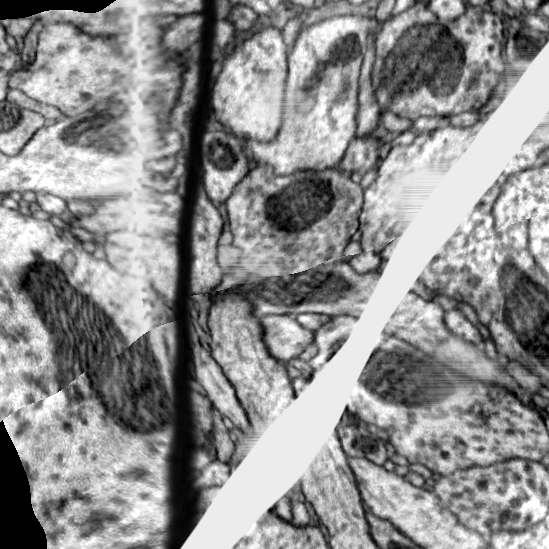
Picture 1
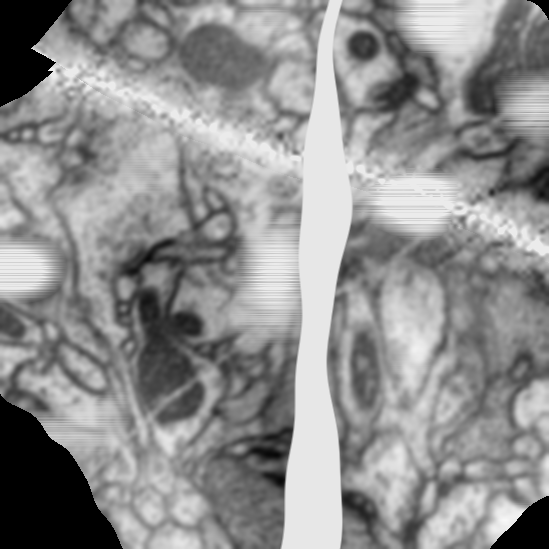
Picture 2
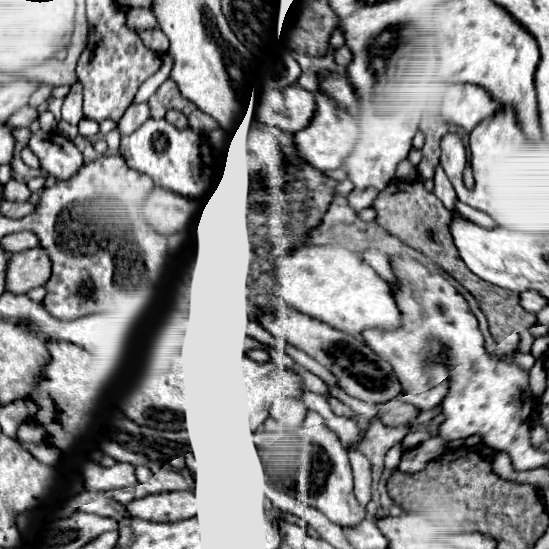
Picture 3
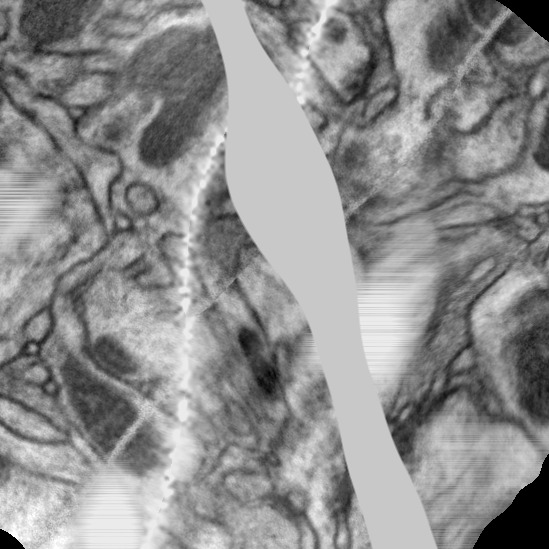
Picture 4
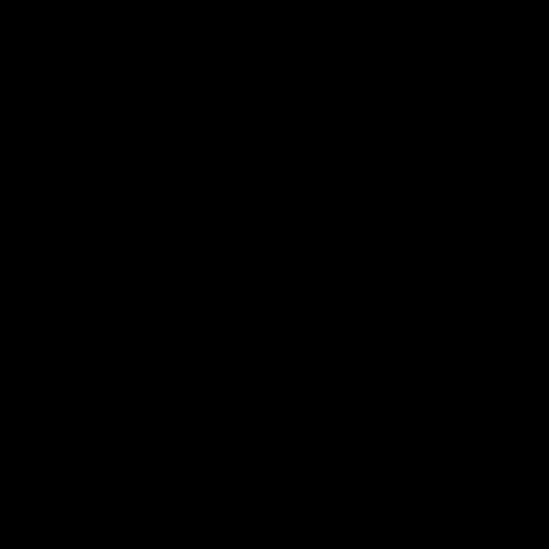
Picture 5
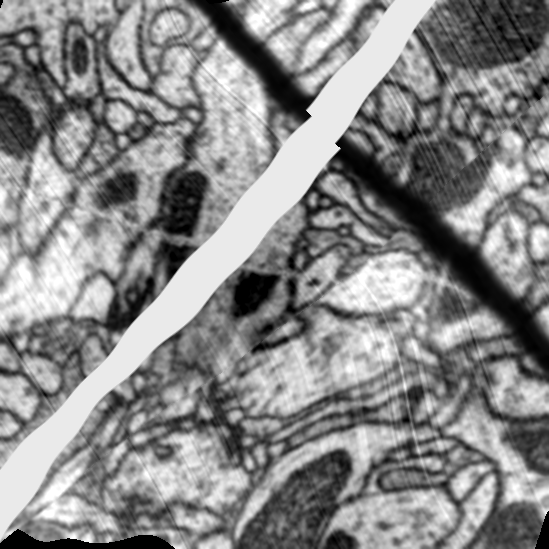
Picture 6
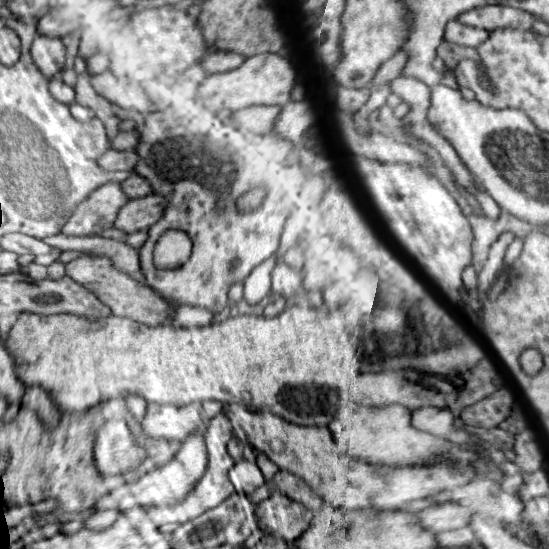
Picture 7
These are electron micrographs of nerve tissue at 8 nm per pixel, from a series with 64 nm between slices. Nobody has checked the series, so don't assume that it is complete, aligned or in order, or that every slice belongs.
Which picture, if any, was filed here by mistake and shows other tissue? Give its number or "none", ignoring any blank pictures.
1

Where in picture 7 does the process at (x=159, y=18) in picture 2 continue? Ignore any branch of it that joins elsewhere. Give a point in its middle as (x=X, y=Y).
(x=135, y=188)

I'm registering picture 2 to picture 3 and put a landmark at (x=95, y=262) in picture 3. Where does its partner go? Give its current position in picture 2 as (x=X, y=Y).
(x=199, y=88)

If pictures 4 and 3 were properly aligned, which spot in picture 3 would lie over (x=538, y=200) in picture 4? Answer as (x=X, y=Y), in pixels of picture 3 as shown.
(x=403, y=149)

